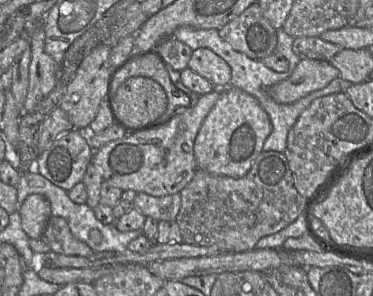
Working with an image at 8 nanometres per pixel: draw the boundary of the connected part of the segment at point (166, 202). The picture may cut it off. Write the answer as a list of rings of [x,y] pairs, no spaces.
[[[139,192],[132,203],[146,217],[157,221],[176,221],[181,207],[181,196],[175,193],[157,197]]]

